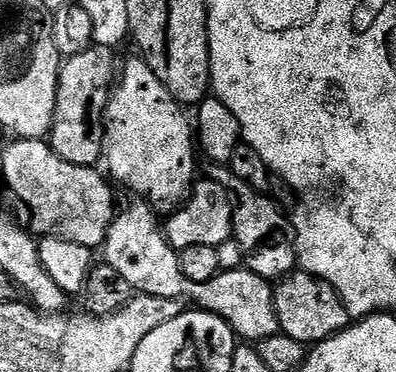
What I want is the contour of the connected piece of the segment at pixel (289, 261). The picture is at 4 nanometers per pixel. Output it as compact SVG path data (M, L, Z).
M213 164L208 167L208 181L218 182L219 185L229 193L235 205L233 207L233 238L239 244L239 248L243 248L243 256L245 257L244 265L251 272L255 272L259 277L266 280L280 280L286 278L288 274L294 273L298 269L297 264L297 229L293 226L293 219L287 213L284 214L275 203L268 197L268 193L251 188L243 180L239 180L239 176L235 176L235 172L230 170L228 165Z

